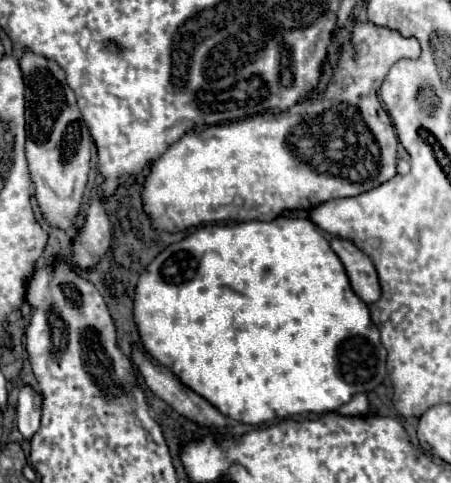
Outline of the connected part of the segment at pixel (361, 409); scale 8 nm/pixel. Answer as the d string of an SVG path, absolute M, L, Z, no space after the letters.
M355 395L349 403L339 407L341 415L365 415L369 411L369 401L365 395Z

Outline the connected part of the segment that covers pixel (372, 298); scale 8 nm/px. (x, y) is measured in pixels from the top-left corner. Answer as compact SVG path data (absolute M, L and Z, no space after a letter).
M333 237L331 249L339 255L341 263L345 265L345 271L347 271L347 277L351 281L353 291L367 305L375 303L381 297L381 285L379 285L379 277L377 277L377 271L375 271L371 259L347 239Z

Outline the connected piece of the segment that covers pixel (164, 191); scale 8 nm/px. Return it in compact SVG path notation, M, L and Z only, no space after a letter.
M357 21L351 39L339 49L335 75L321 95L303 99L281 113L267 111L243 121L211 125L199 133L191 131L173 143L153 163L143 187L145 211L151 215L153 225L165 231L183 231L197 227L199 223L271 221L283 211L311 211L325 201L353 197L389 181L397 173L397 137L389 115L375 97L375 91L381 87L395 61L401 57L417 59L419 51L417 39L403 39L397 31L377 27L369 21Z

